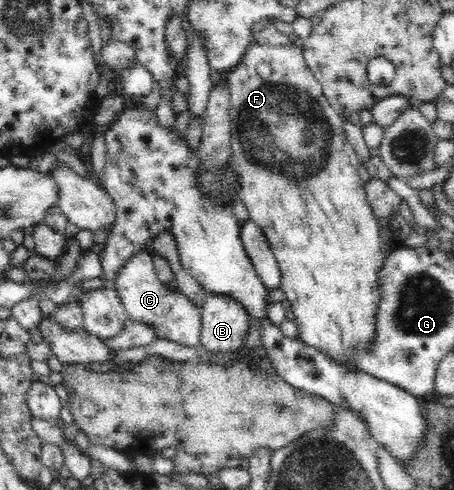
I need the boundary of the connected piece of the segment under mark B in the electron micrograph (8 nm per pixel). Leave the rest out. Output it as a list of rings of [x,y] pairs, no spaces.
[[[208,293],[201,309],[200,345],[204,346],[205,356],[216,355],[217,352],[240,354],[249,334],[249,316],[246,309],[237,300],[221,294]]]

